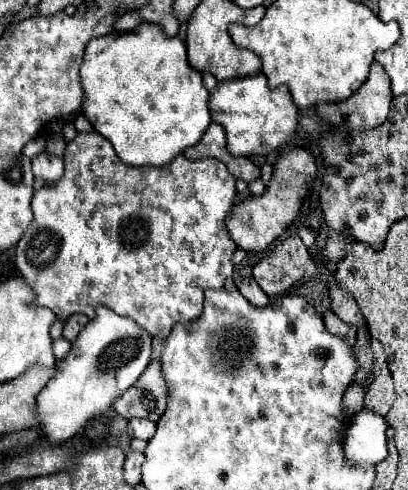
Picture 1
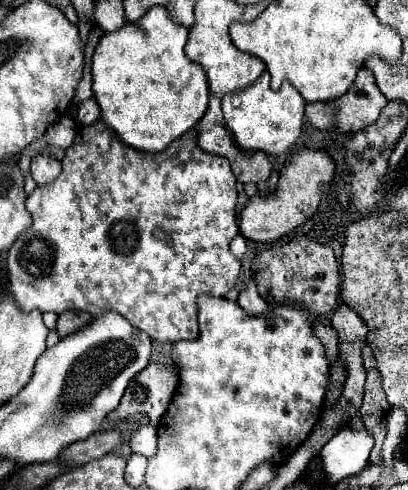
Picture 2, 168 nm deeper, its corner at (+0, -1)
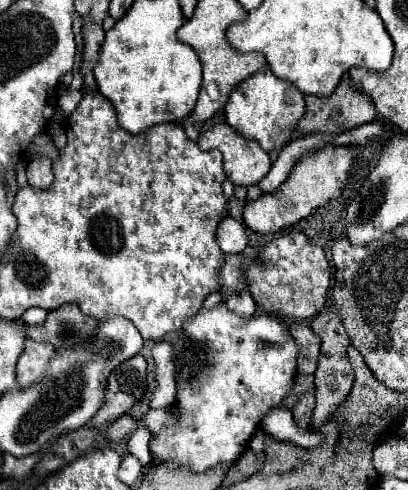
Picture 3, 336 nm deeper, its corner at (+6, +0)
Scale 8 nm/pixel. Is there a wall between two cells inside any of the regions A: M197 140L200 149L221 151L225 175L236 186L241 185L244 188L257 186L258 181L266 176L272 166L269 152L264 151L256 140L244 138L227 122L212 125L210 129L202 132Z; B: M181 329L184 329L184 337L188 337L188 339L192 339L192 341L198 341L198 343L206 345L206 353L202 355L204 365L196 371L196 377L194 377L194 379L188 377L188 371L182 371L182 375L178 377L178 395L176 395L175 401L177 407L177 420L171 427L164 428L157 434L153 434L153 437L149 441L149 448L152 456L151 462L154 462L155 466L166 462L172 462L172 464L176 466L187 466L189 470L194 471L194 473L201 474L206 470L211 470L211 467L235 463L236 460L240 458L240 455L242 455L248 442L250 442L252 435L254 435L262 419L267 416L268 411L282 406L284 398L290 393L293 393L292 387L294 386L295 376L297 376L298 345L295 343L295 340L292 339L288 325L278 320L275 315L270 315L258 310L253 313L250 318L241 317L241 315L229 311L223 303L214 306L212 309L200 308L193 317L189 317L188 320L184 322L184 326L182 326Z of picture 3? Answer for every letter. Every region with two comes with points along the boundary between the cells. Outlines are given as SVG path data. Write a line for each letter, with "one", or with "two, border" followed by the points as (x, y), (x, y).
A: one
B: one

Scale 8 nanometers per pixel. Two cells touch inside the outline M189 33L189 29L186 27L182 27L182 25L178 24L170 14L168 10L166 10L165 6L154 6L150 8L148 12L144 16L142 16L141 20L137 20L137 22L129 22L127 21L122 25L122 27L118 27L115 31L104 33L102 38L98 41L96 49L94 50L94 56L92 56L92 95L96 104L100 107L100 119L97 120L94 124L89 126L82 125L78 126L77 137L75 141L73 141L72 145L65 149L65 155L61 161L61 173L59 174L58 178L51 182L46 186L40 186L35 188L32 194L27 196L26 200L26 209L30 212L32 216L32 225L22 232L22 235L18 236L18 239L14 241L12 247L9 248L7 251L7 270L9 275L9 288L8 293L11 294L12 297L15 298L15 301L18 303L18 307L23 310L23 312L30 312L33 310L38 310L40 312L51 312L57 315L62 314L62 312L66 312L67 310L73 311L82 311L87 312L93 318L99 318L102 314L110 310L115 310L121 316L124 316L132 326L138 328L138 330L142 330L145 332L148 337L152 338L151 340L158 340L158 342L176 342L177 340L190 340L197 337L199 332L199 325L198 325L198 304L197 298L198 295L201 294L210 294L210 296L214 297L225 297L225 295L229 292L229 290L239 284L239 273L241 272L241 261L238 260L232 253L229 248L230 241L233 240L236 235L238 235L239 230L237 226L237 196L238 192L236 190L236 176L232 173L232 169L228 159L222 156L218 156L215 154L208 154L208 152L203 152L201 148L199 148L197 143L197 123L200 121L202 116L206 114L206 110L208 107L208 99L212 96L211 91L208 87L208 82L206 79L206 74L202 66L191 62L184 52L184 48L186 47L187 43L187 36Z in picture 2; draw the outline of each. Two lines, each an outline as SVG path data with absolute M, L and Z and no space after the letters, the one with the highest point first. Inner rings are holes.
M154 6L153 8L150 8L144 16L142 16L141 20L137 20L137 22L127 21L122 25L122 27L118 27L115 31L104 33L94 50L94 56L92 56L91 89L94 100L100 107L99 120L101 120L101 122L117 136L118 140L122 141L122 144L137 152L154 154L166 150L174 140L182 137L182 135L186 134L189 130L195 129L195 125L197 125L202 116L206 114L209 102L208 99L212 96L212 93L209 90L206 74L202 66L191 62L191 60L186 57L184 48L186 47L188 33L189 29L182 27L182 25L172 20L172 17L170 17L165 6Z
M101 120L89 126L78 126L77 137L72 145L65 149L61 161L61 173L58 178L46 186L35 188L27 196L26 209L32 216L32 225L18 236L12 247L7 251L7 270L9 275L8 293L15 298L18 307L23 312L38 310L51 312L57 315L67 310L87 312L93 318L99 318L110 310L115 310L124 316L132 326L145 332L151 340L158 342L176 342L177 340L190 340L197 337L198 304L197 298L201 294L210 294L214 297L225 297L229 290L239 284L241 261L238 260L229 248L230 241L238 235L237 226L237 196L236 176L228 159L215 154L208 154L199 148L197 143L197 129L189 130L182 137L174 140L166 150L160 153L137 152L122 144L111 130Z

